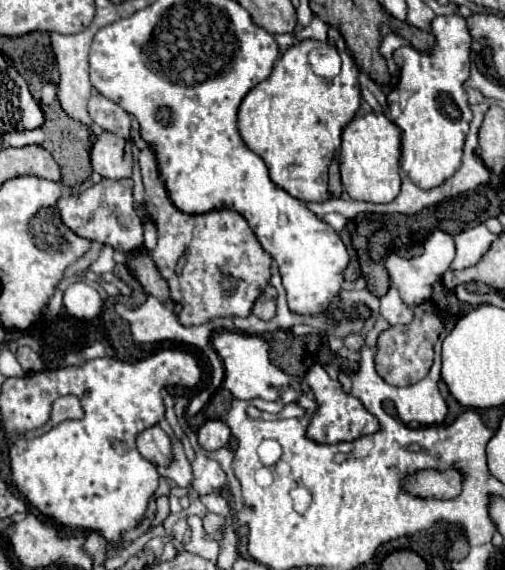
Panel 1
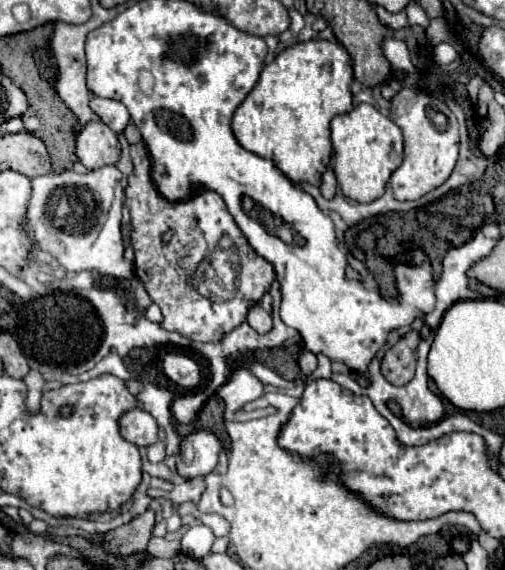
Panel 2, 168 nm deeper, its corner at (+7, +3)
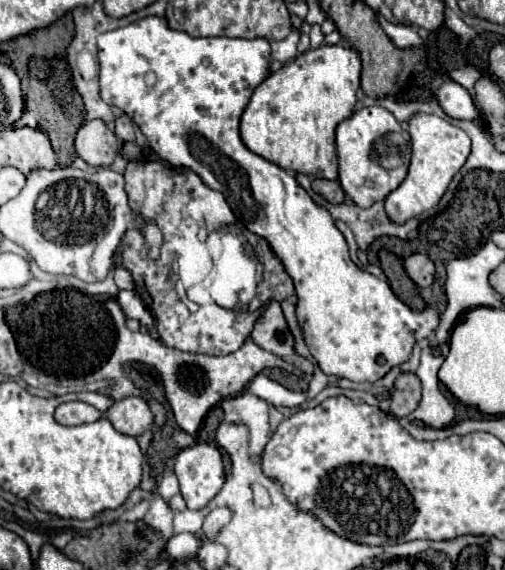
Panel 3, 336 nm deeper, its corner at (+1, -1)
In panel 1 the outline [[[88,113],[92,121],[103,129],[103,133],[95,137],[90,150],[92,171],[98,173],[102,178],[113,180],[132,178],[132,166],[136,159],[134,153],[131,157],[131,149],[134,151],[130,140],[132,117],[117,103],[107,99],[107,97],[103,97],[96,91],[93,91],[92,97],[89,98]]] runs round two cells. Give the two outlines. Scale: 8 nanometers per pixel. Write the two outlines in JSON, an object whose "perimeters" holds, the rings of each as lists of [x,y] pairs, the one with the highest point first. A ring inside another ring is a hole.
{"perimeters":[[[[93,91],[88,102],[88,113],[92,121],[102,127],[104,131],[109,131],[122,137],[122,139],[130,140],[132,117],[111,99]]],[[[109,131],[96,136],[90,150],[92,171],[102,178],[132,178],[132,166],[136,159],[131,140],[122,139]]]]}

